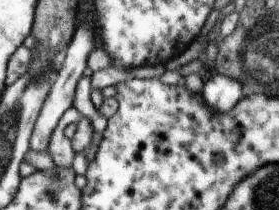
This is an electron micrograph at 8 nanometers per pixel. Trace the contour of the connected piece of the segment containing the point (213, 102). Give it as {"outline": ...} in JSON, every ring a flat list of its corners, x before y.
{"outline":[[212,75,208,81,204,81,200,91,202,101,214,111,214,113,226,113,231,111,241,98,242,87,236,79,226,75]]}

